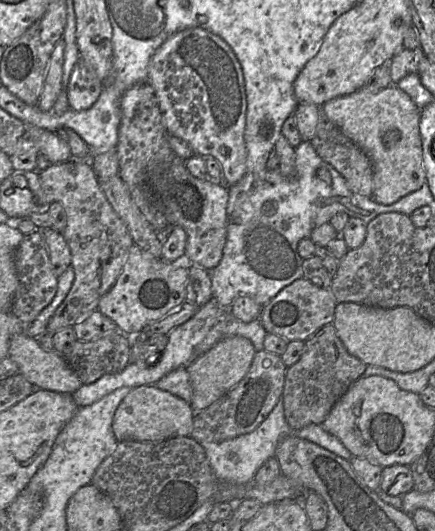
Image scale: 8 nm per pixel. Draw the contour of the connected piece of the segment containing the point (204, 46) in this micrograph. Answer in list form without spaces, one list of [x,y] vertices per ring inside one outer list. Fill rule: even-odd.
[[[201,27],[187,28],[178,31],[164,41],[152,55],[149,64],[148,82],[155,91],[163,121],[169,135],[173,135],[185,140],[191,146],[194,154],[201,156],[209,155],[214,157],[221,164],[222,180],[226,186],[230,187],[239,182],[244,176],[246,169],[246,146],[244,140],[244,131],[246,125],[247,98],[242,67],[232,48],[220,36]],[[223,146],[229,149],[228,155],[224,155],[222,153],[221,148]]]

